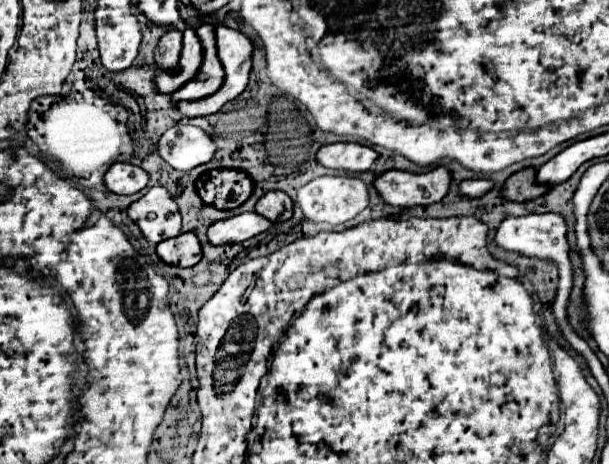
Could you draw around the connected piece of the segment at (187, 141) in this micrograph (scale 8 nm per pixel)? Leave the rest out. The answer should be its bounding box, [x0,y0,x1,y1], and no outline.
[157,125,215,169]

